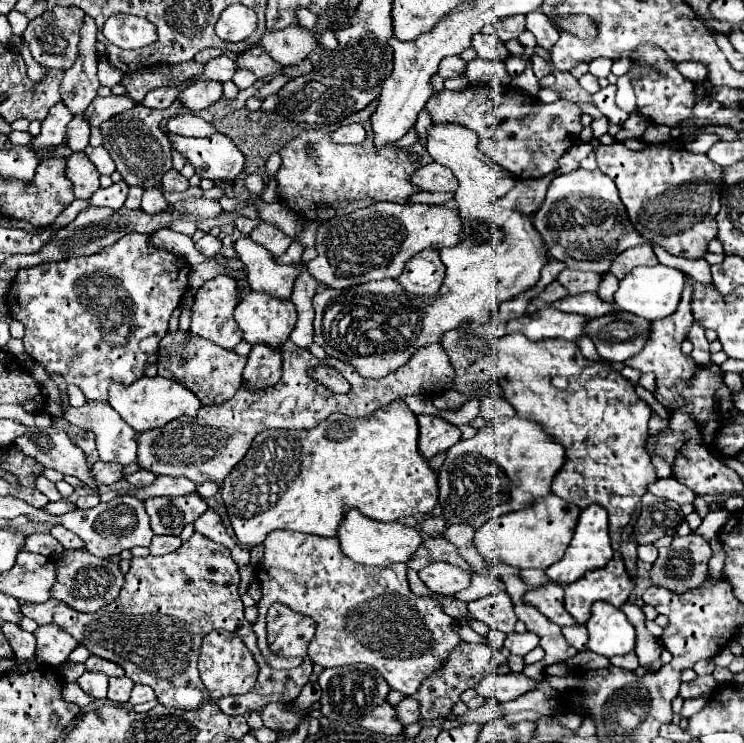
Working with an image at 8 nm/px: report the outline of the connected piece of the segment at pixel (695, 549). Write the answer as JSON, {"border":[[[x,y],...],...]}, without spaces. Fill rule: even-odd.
{"border":[[[695,535],[673,537],[669,547],[659,549],[659,557],[649,571],[649,581],[655,587],[667,587],[675,593],[685,593],[689,591],[685,589],[689,583],[693,583],[691,589],[695,589],[705,581],[707,561],[707,539]]]}

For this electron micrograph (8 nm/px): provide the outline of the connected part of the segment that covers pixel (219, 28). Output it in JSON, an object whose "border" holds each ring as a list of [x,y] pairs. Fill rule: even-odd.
{"border":[[[231,5],[227,7],[217,25],[215,25],[215,31],[221,39],[225,41],[243,41],[247,39],[255,27],[257,27],[257,15],[249,15],[249,7],[243,7],[243,5]]]}

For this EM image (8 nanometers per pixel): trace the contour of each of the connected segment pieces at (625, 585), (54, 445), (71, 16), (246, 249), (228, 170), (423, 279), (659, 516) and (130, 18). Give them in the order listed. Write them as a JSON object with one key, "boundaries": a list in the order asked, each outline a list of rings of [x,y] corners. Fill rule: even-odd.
{"boundaries":[[[[615,553],[607,567],[587,573],[587,577],[565,587],[565,609],[577,619],[577,623],[587,623],[595,601],[607,601],[621,607],[627,603],[633,587],[633,577],[627,573],[621,555]]],[[[29,427],[27,435],[19,437],[15,443],[25,451],[25,455],[35,457],[45,467],[63,475],[73,475],[89,489],[97,489],[95,477],[85,463],[83,451],[67,437],[63,429]]],[[[53,7],[51,11],[45,11],[43,15],[29,21],[21,39],[25,45],[29,45],[33,59],[49,69],[71,67],[79,55],[77,45],[79,45],[79,27],[83,25],[83,15],[85,15],[83,11],[73,7]]],[[[241,237],[235,241],[237,257],[245,263],[247,279],[253,291],[267,293],[275,299],[289,301],[293,291],[293,281],[297,277],[295,265],[277,265],[273,255],[267,255],[263,247],[259,247],[249,237]]],[[[165,131],[165,135],[169,137],[173,151],[181,153],[181,157],[191,163],[201,177],[213,181],[225,177],[235,179],[243,171],[243,153],[219,131],[209,137],[181,137],[171,131]]],[[[429,247],[427,251],[421,251],[411,261],[405,263],[405,269],[397,281],[407,293],[433,297],[437,295],[443,277],[445,277],[445,265],[439,259],[439,249]]],[[[645,493],[641,497],[641,505],[643,507],[635,523],[635,537],[639,545],[655,543],[665,535],[673,537],[679,525],[685,521],[681,507],[673,501],[659,499],[659,497],[653,497],[651,493]]],[[[125,13],[111,15],[103,27],[103,35],[121,49],[141,49],[157,41],[157,31],[147,19]]]]}

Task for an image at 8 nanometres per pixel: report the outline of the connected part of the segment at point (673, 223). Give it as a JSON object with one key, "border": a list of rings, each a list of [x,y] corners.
{"border":[[[623,143],[601,145],[597,147],[595,155],[599,169],[615,181],[619,197],[635,231],[639,231],[647,241],[663,247],[671,255],[697,259],[707,253],[707,243],[717,237],[715,215],[719,213],[719,197],[723,189],[723,169],[719,165],[713,165],[707,155],[695,155],[685,149],[645,147],[643,151],[631,151]]]}

